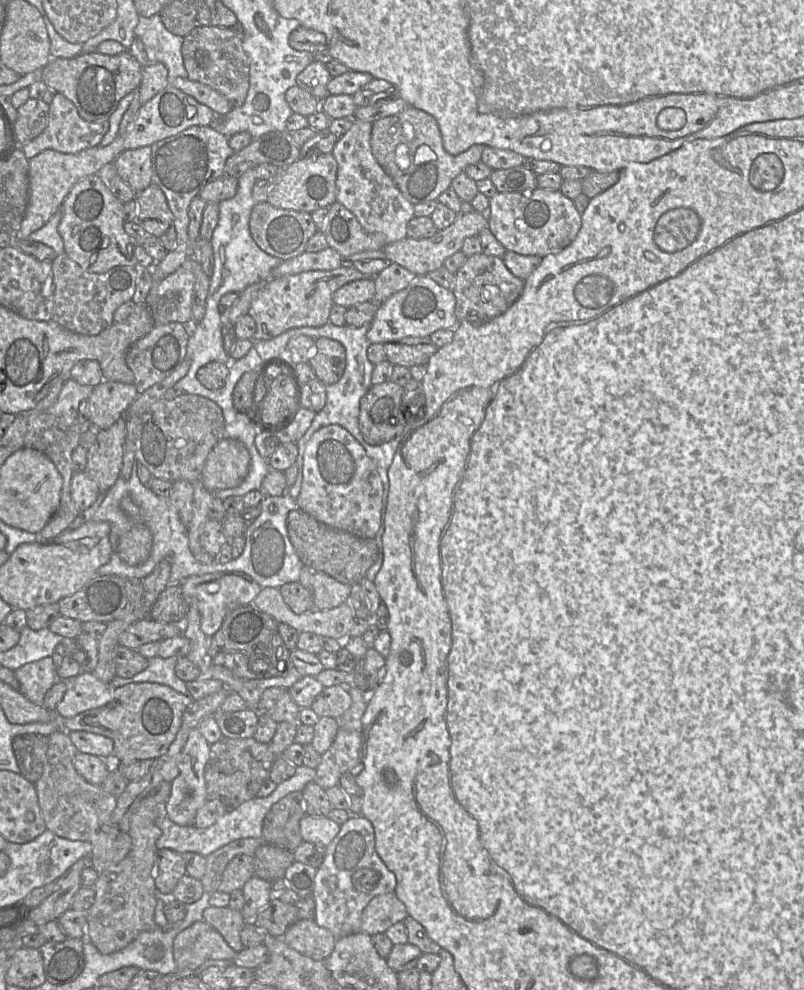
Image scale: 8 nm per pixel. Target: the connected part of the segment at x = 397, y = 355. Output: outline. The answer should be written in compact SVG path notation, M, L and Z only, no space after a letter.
M406 337L384 345L386 360L393 365L407 368L426 365L430 357L438 350L430 337Z

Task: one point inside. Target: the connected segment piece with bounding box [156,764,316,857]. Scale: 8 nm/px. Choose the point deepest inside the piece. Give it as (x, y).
(246, 820)

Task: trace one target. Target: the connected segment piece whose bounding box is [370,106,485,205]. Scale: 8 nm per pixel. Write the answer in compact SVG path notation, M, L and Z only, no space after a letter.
M412 106L373 122L370 145L378 164L413 205L437 201L438 196L451 187L452 180L458 174L467 166L481 160L481 153L485 147L475 144L458 155L449 154L443 147L435 118Z

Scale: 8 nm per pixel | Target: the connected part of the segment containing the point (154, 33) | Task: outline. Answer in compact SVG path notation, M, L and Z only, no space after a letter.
M160 14L140 16L135 36L143 42L149 63L165 65L169 85L176 78L188 78L181 52L184 37L169 32L161 21Z

